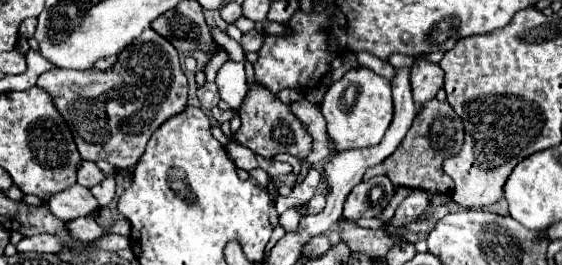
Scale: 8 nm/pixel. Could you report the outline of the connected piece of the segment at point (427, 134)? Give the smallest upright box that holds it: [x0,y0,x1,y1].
[363,98,465,194]

